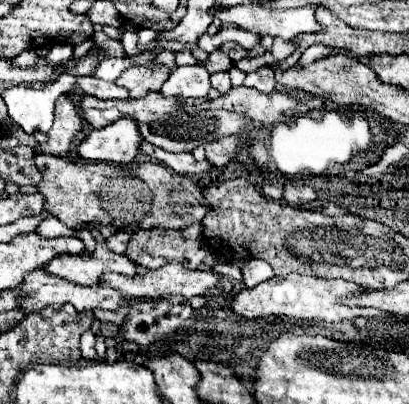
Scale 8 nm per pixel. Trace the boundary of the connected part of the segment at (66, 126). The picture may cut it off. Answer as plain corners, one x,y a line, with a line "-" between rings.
63,93
55,103
55,121
49,131
49,141
37,145
37,153
57,155
57,157
67,155
77,133
83,131
83,123
85,121
81,119
77,97

